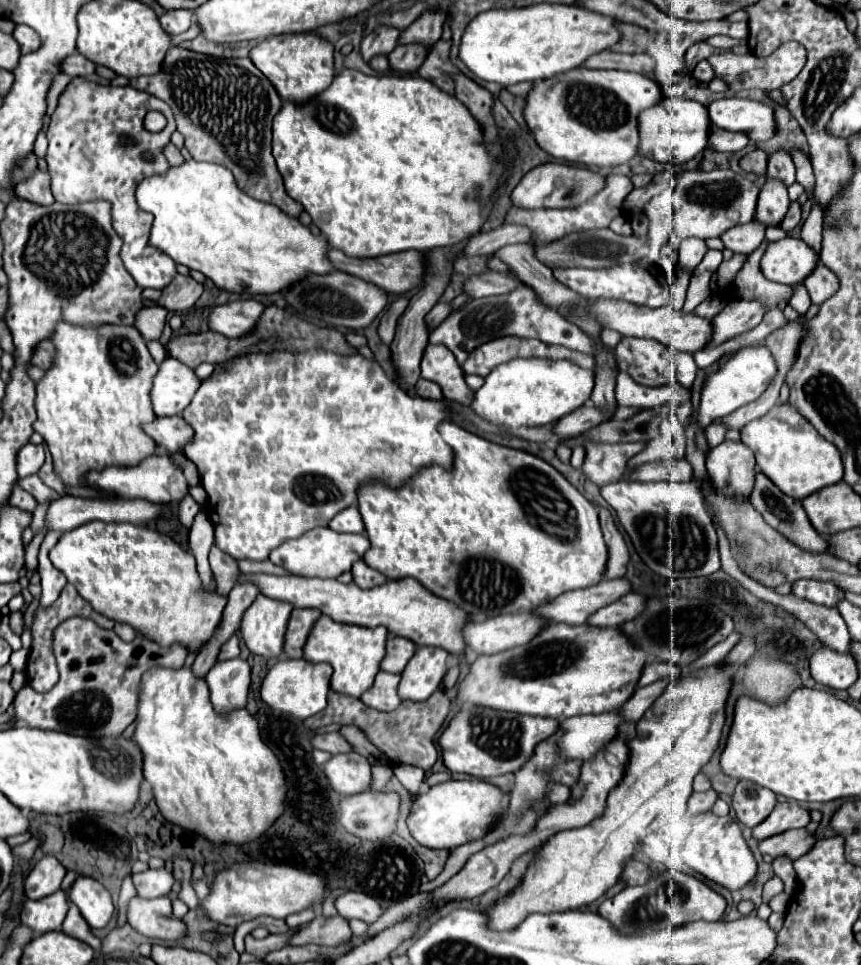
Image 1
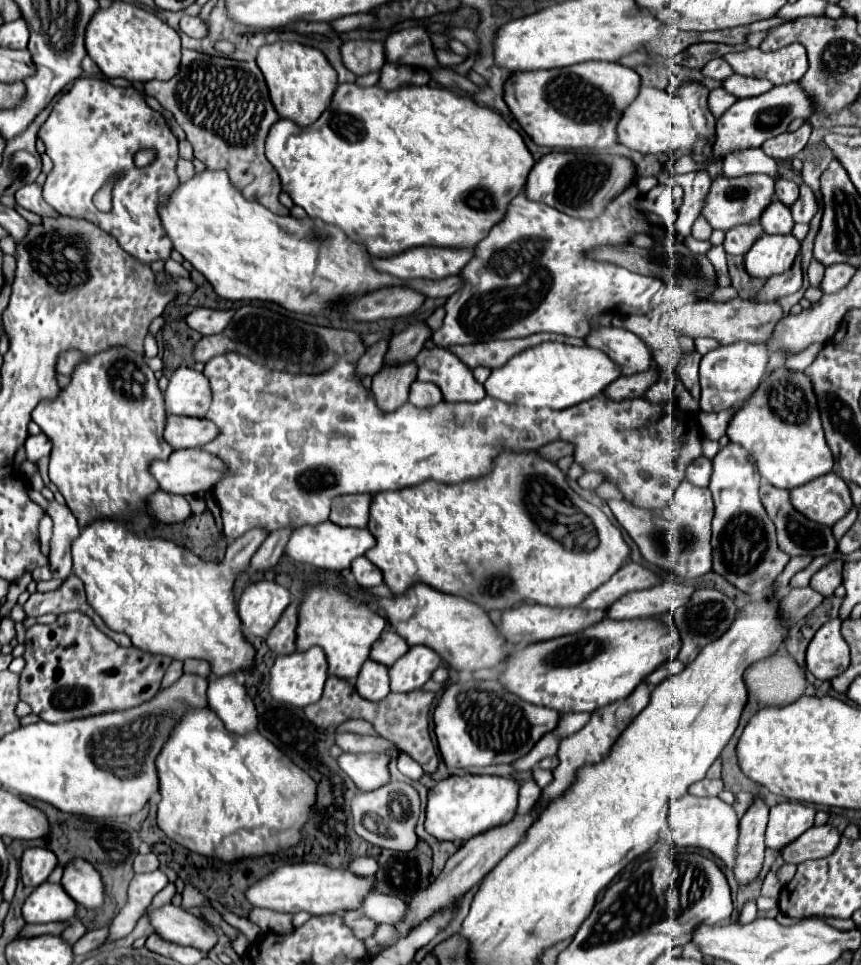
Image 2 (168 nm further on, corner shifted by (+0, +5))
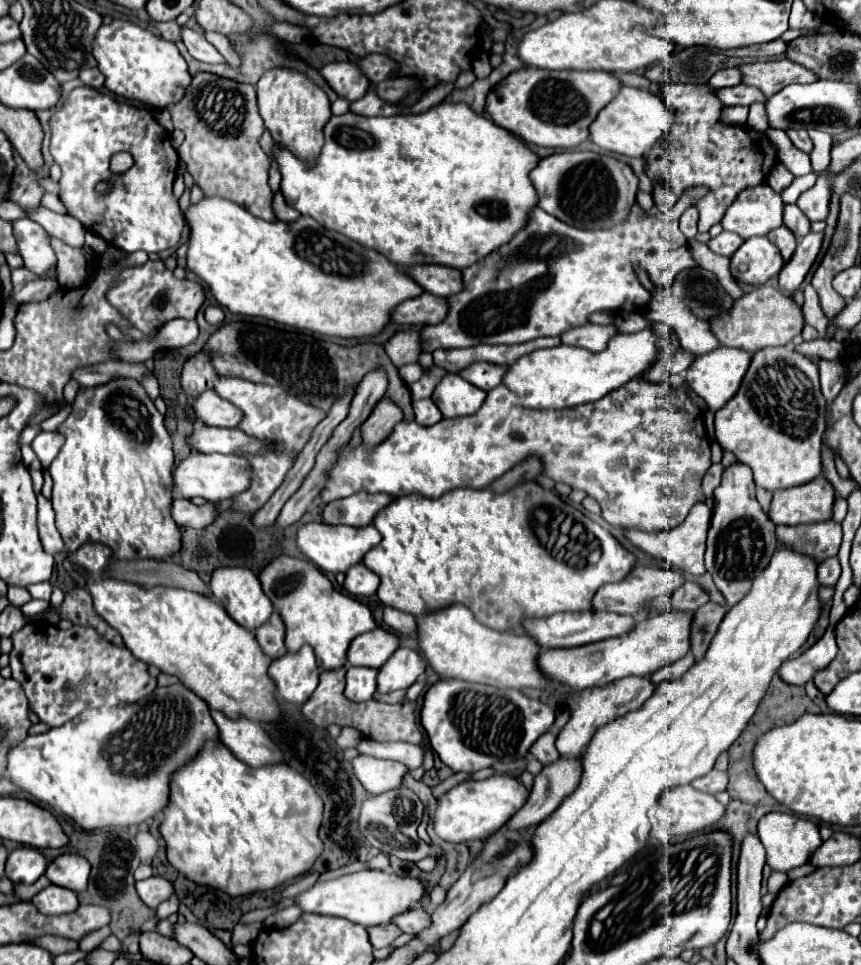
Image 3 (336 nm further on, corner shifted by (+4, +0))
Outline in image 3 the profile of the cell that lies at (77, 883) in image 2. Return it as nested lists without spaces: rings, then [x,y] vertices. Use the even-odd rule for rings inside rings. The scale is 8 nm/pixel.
[[[59,854],[45,870],[45,876],[63,888],[83,892],[87,888],[91,864],[79,854]]]

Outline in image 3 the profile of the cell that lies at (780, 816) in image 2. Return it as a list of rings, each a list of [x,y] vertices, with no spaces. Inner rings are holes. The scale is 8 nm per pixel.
[[[769,812],[759,820],[759,840],[765,846],[767,864],[771,866],[771,870],[781,870],[781,872],[789,872],[791,868],[807,864],[813,852],[817,852],[817,848],[823,842],[819,826],[815,822],[785,812]]]

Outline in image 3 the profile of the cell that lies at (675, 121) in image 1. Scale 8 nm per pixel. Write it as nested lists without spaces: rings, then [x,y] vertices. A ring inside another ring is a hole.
[[[621,86],[617,96],[597,114],[597,120],[589,126],[589,140],[603,150],[617,152],[623,156],[641,158],[647,150],[669,132],[673,122],[673,114],[667,110],[663,100],[647,90]]]

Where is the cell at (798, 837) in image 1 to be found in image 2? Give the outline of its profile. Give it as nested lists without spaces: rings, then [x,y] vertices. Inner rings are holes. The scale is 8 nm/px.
[[[821,825],[821,827],[811,827],[805,831],[805,835],[799,835],[789,847],[783,847],[779,855],[783,857],[785,863],[803,863],[807,859],[821,859],[829,853],[839,843],[839,831],[833,825]]]

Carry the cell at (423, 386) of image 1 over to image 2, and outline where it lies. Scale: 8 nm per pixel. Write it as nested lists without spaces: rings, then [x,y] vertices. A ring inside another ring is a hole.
[[[415,381],[409,391],[409,401],[417,407],[427,407],[443,401],[443,395],[435,383],[425,383],[425,381]]]

